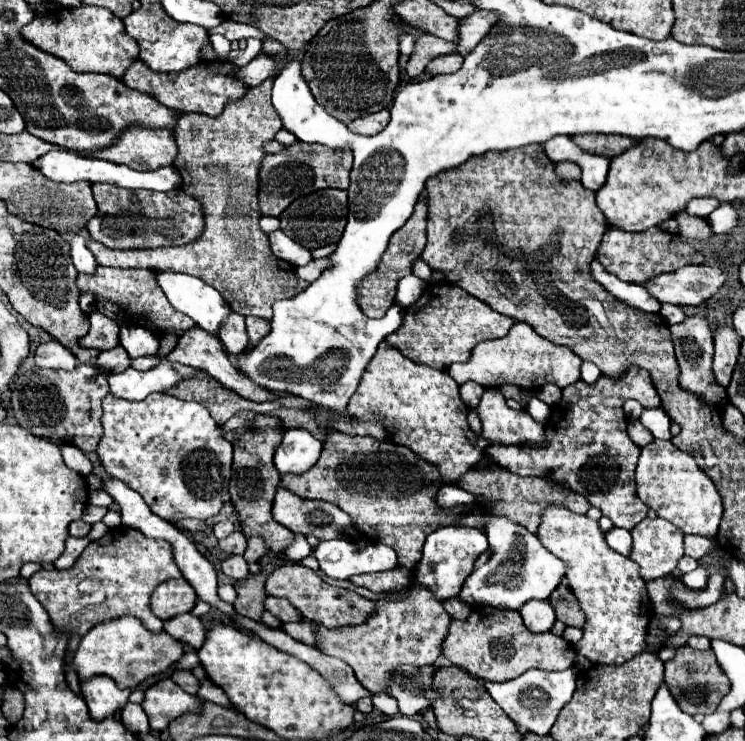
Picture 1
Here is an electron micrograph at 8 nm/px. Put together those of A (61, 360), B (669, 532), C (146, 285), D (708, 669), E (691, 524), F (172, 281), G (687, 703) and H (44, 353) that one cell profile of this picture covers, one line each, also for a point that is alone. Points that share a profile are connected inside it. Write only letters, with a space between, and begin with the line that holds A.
A H
B
C
D G
E
F

